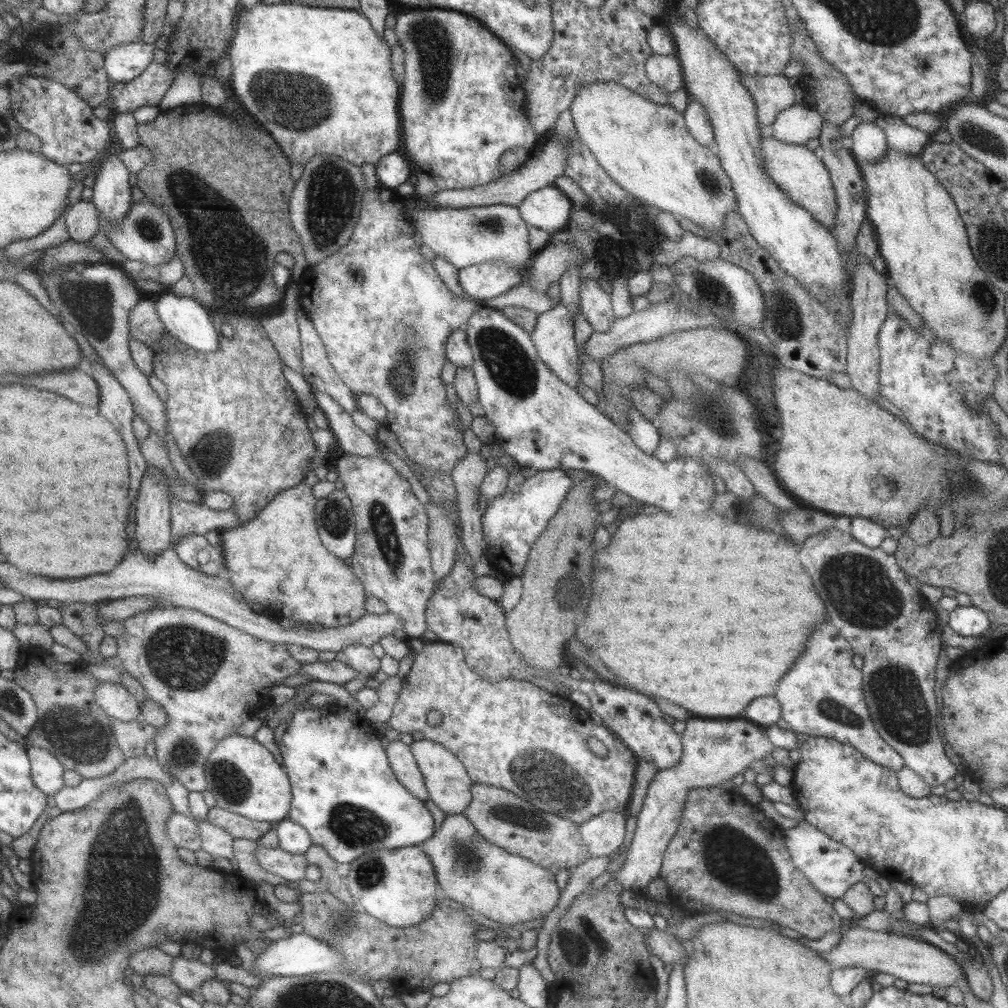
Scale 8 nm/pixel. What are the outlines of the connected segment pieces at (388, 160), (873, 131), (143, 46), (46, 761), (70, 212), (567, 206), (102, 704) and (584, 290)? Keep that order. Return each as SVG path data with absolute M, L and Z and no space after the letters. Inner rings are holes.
M401 151L385 154L375 165L379 185L387 189L396 189L399 184L408 182L413 166L413 162Z
M860 120L853 129L847 144L858 165L861 162L865 164L877 162L888 148L883 130L874 122Z
M125 42L105 50L104 69L111 82L129 82L153 61L154 43Z
M29 746L26 750L30 763L30 778L33 785L46 796L53 796L64 785L62 775L64 769L49 752Z
M78 201L71 205L63 216L68 235L77 242L88 242L89 238L99 230L97 218L100 212L90 202Z
M555 185L545 186L545 188L530 192L517 205L520 217L529 227L534 226L539 230L545 230L547 233L565 230L571 207L572 201Z
M101 682L93 691L98 706L111 718L121 722L139 719L140 707L137 700L119 683Z
M578 278L578 296L581 314L593 332L608 332L616 320L613 316L609 294L601 290L595 279Z

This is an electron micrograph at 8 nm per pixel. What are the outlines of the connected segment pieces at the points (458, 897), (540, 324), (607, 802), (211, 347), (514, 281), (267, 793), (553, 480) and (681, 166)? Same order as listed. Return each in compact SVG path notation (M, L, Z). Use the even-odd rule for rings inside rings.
M461 813L445 814L438 829L417 847L429 857L437 872L437 886L446 897L489 920L518 926L546 916L559 900L560 889L551 872L489 843Z
M559 303L538 315L530 338L535 350L537 350L537 356L541 358L541 362L548 366L549 370L556 374L561 382L565 382L567 386L575 389L580 378L573 333L573 316L563 304Z
M441 640L432 642L424 641L421 652L414 656L409 672L402 679L401 692L399 696L397 696L395 705L393 705L391 716L385 723L398 733L411 735L412 732L421 732L423 739L436 742L446 750L449 750L449 752L460 760L472 784L485 784L507 790L520 796L522 800L529 802L535 809L547 812L548 814L555 814L555 816L571 820L571 822L575 824L580 825L581 823L585 823L589 818L598 816L603 812L626 812L629 808L632 788L634 786L634 773L636 772L635 756L631 753L631 750L628 750L623 745L623 742L619 741L613 735L613 732L603 724L594 724L589 717L589 712L581 709L568 698L561 697L559 694L551 694L531 682L509 677L501 679L501 682L489 683L487 679L483 679L481 675L475 673L471 667L467 666L467 663L464 661L463 649L461 646L457 646L457 644L449 644ZM587 737L598 739L605 745L607 749L607 756L605 756L605 758L597 758L597 756L589 750L585 740Z
M167 288L155 300L155 311L167 335L199 352L215 352L219 346L218 332L213 329L208 309L187 296L174 296Z
M485 261L458 270L458 284L468 299L485 302L495 299L524 282L524 273L519 268L510 268L497 261Z
M231 733L217 741L202 772L206 790L214 796L218 808L261 823L277 824L288 819L292 796L287 774L281 764L253 738Z
M540 470L524 479L515 492L505 490L501 492L501 496L487 502L480 518L481 536L487 543L486 558L499 578L521 578L533 542L545 529L547 521L557 512L571 486L573 481L563 470Z
M591 82L577 90L568 111L571 113L579 140L595 157L599 166L615 184L619 184L625 192L635 196L641 204L657 207L676 217L687 218L689 222L709 232L719 232L719 228L723 227L725 214L737 211L731 181L721 168L719 157L709 154L706 148L697 143L686 129L683 114L667 103L649 102L617 82Z

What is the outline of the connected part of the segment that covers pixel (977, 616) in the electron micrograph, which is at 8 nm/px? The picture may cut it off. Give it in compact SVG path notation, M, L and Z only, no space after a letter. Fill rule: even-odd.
M959 606L948 612L949 628L961 636L981 636L991 625L985 612L975 606Z

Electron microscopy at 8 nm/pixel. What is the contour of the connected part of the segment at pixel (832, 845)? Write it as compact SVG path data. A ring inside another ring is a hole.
M804 820L790 829L783 830L783 840L793 864L822 895L840 899L843 892L862 881L865 866L858 856Z

